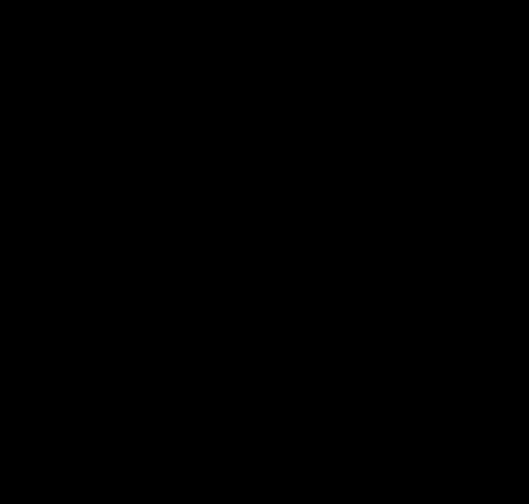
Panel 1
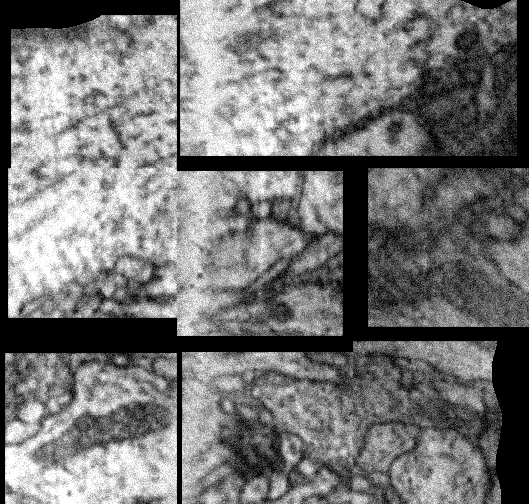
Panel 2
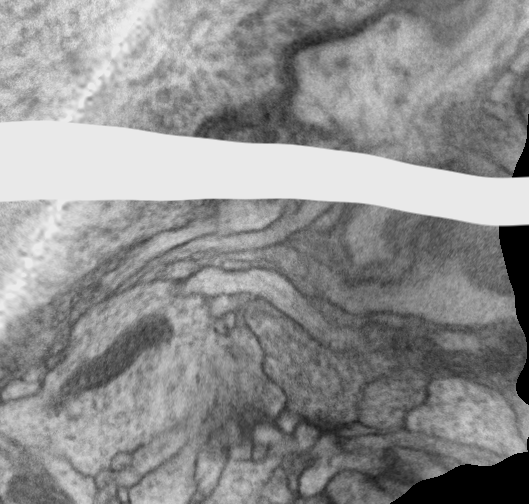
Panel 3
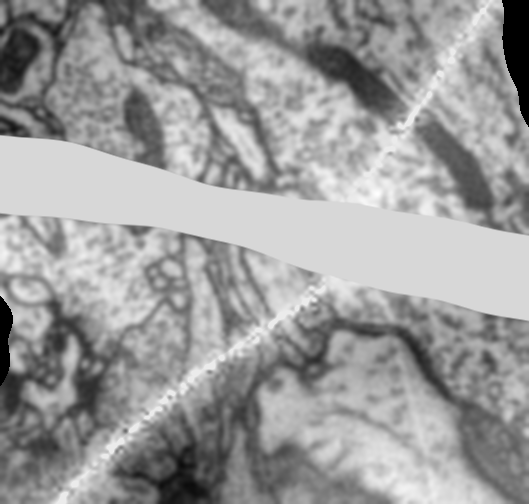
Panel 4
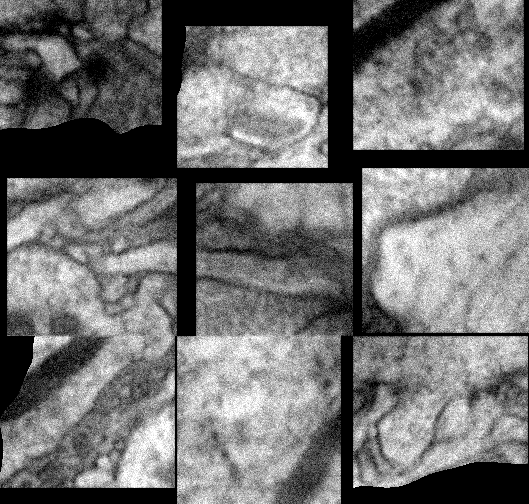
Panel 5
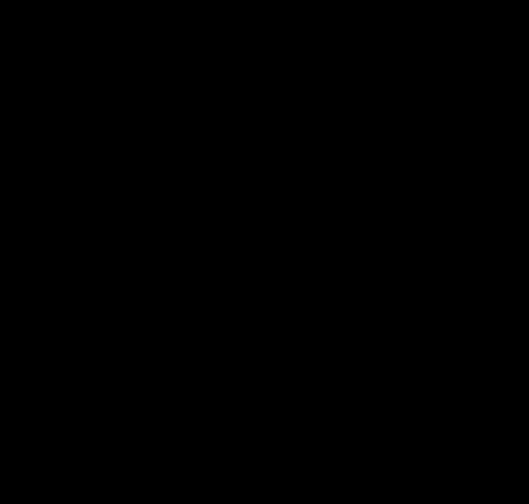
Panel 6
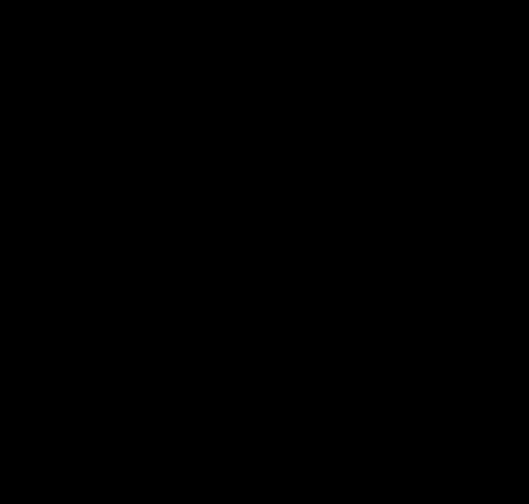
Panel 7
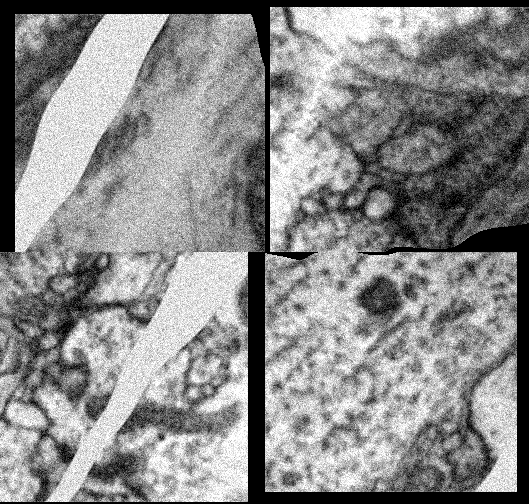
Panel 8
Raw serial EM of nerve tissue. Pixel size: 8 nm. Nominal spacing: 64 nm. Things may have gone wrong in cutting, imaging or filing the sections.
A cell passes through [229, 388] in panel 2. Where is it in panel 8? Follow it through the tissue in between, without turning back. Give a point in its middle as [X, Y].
[204, 368]

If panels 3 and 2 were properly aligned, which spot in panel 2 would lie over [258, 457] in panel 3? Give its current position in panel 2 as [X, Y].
[274, 499]

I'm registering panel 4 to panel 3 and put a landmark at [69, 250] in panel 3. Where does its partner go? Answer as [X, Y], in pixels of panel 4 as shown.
[280, 76]

